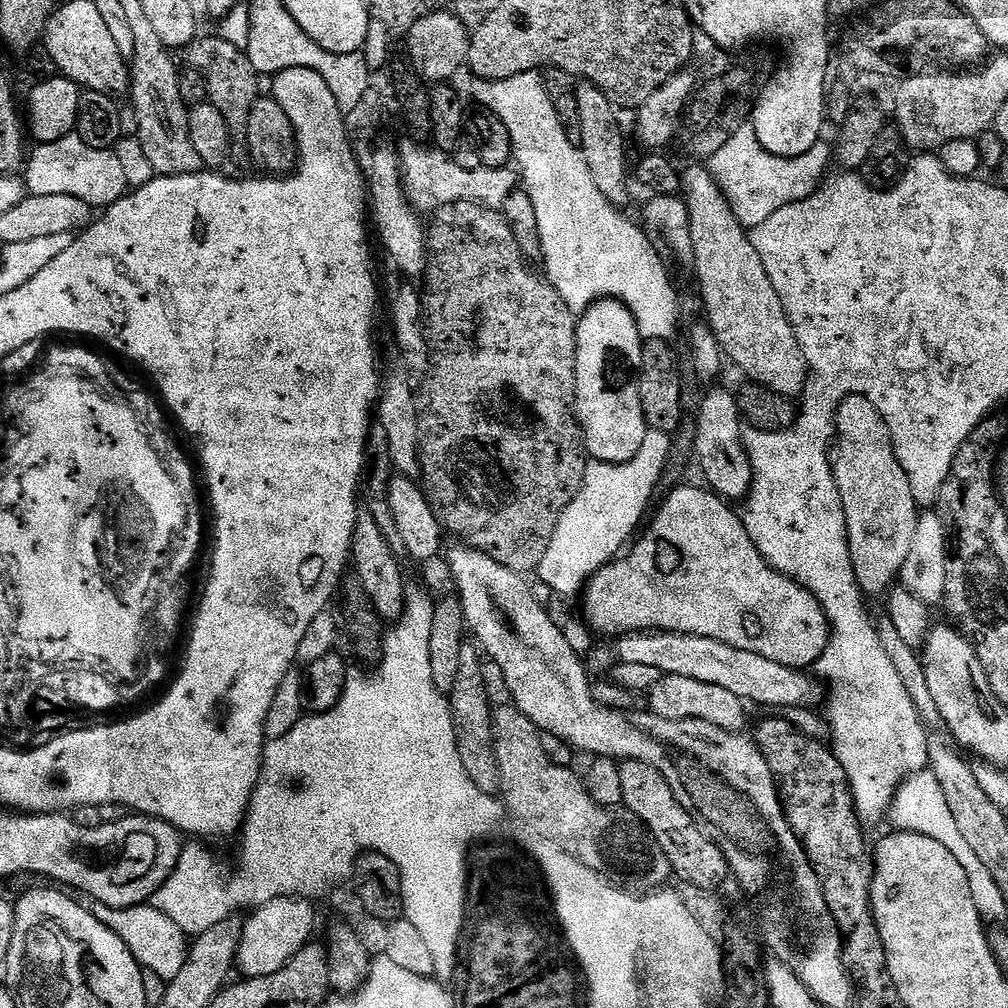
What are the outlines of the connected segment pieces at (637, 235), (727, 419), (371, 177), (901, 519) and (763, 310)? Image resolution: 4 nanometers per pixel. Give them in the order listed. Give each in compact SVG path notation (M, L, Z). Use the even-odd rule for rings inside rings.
M539 71L523 72L505 80L485 80L479 86L481 88L476 92L475 103L498 114L498 118L502 118L502 126L510 130L514 164L522 177L523 191L530 194L538 214L544 264L542 272L562 302L566 302L573 314L583 314L599 300L620 300L634 314L640 335L645 341L671 341L680 324L680 304L676 301L676 288L668 277L668 268L659 250L652 245L653 237L639 223L636 225L634 221L627 220L623 216L625 213L614 207L602 196L602 190L594 186L594 178L590 178L590 166L586 166L573 137L572 140L568 137L571 136L569 129L564 128L551 104L543 75Z
M713 387L703 393L700 413L696 416L697 442L695 459L704 471L707 487L717 496L729 501L740 502L752 488L752 467L748 452L744 449L744 428L736 397L730 391Z
M377 147L373 154L372 169L366 176L370 206L374 211L374 228L380 231L380 240L392 259L392 264L404 276L423 277L428 271L428 233L421 213L413 210L405 195L402 173L398 167L395 147ZM376 220L376 224L375 224Z
M849 394L838 406L830 459L846 514L848 557L852 559L856 584L865 597L883 597L899 577L906 554L910 554L918 505L910 490L910 478L906 478L906 470L894 454L890 430L867 396Z
M704 166L692 167L696 168L683 169L682 172L682 199L684 205L688 207L688 229L690 230L690 238L692 239L692 260L694 261L694 265L696 264L696 280L700 283L700 296L704 299L704 312L708 315L705 316L706 322L714 330L714 334L720 343L720 349L723 350L725 357L731 363L733 360L748 375L745 377L751 383L761 384L789 398L799 397L808 383L810 369L806 362L806 354L802 354L802 346L798 346L798 338L786 318L786 310L782 310L782 298L778 298L778 290L774 290L774 282L770 282L770 274L766 274L766 266L762 266L762 258L758 258L758 250L754 250L749 229L742 227L738 222L738 218L734 218L734 210L730 210L730 202L724 197L724 192L718 186L718 182L712 176L711 171Z

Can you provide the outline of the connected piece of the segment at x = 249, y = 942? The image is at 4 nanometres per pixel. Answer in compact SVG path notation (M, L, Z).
M283 896L266 906L255 909L247 917L242 930L241 944L237 948L235 967L244 978L262 978L266 974L275 974L282 970L298 950L313 939L312 931L316 928L316 912L312 909L313 901L299 896Z

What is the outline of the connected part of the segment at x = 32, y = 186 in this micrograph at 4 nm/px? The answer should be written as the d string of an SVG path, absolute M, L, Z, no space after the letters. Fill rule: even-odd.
M80 135L63 136L49 144L36 144L26 160L22 179L29 193L38 196L68 194L70 198L82 198L93 210L109 208L129 191L128 172L115 156L116 152L92 149Z

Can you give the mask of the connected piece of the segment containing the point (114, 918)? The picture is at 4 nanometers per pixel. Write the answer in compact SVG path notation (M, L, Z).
M91 901L87 905L87 910L90 914L94 914L94 918L98 918L98 922L102 922L102 926L114 930L114 934L118 934L118 938L126 942L126 950L134 954L134 958L145 973L152 975L153 972L158 979L164 980L163 982L170 982L188 961L189 937L180 929L178 922L174 922L174 918L167 916L163 907L146 903L133 908L111 908Z

